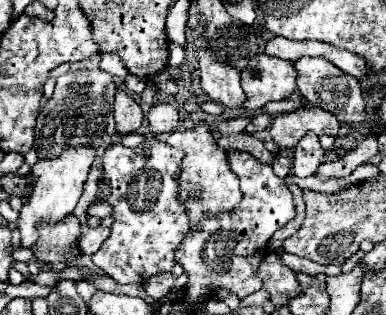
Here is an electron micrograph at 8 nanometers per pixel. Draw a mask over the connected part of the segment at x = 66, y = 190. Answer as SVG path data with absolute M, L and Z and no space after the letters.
M72 148L66 150L62 156L58 158L46 158L46 160L38 160L32 168L32 174L36 174L36 186L32 190L32 194L28 196L28 200L24 202L20 216L16 220L16 226L22 232L22 246L34 246L40 240L40 224L58 224L66 214L72 214L72 210L78 204L78 198L82 196L84 190L84 182L88 178L90 166L94 162L96 152L92 148Z

